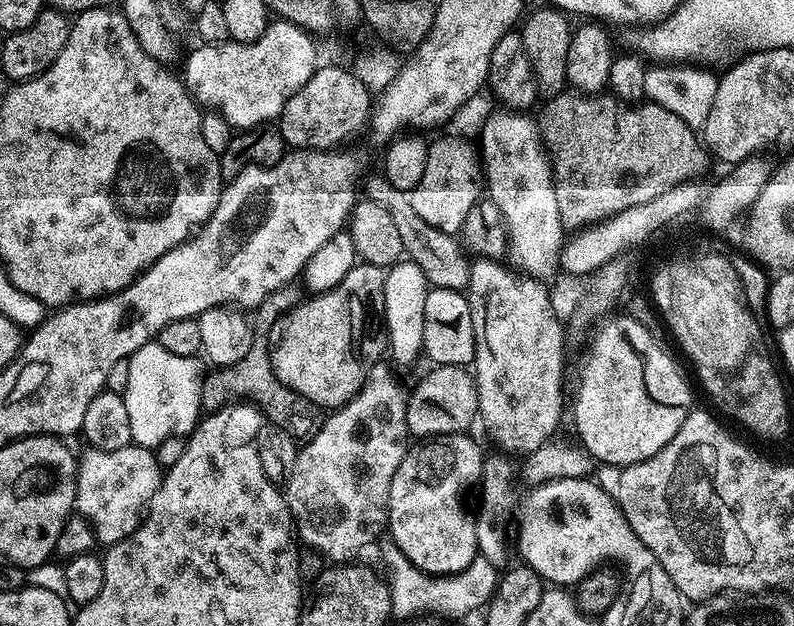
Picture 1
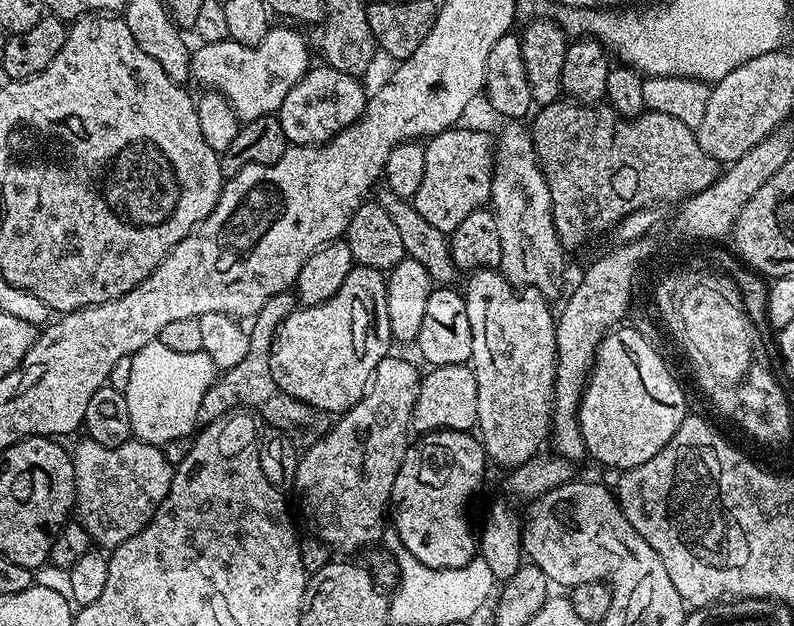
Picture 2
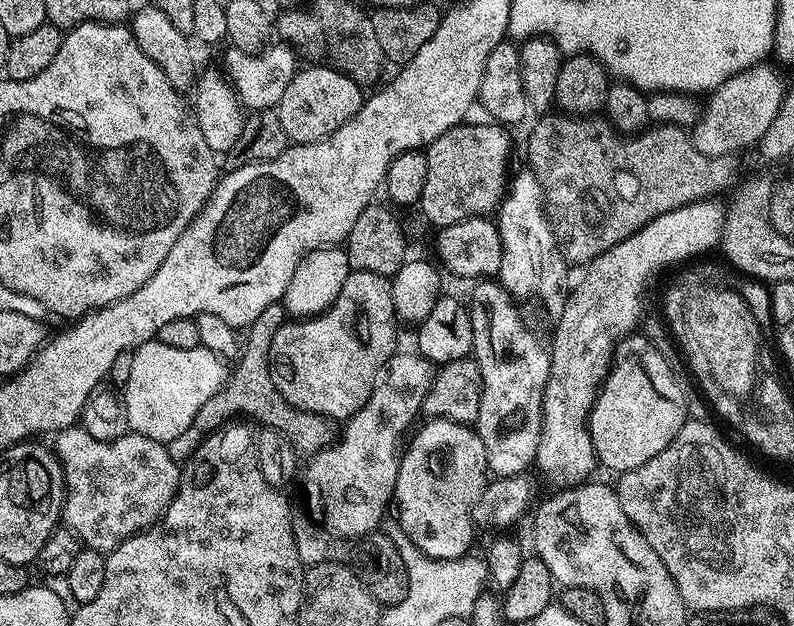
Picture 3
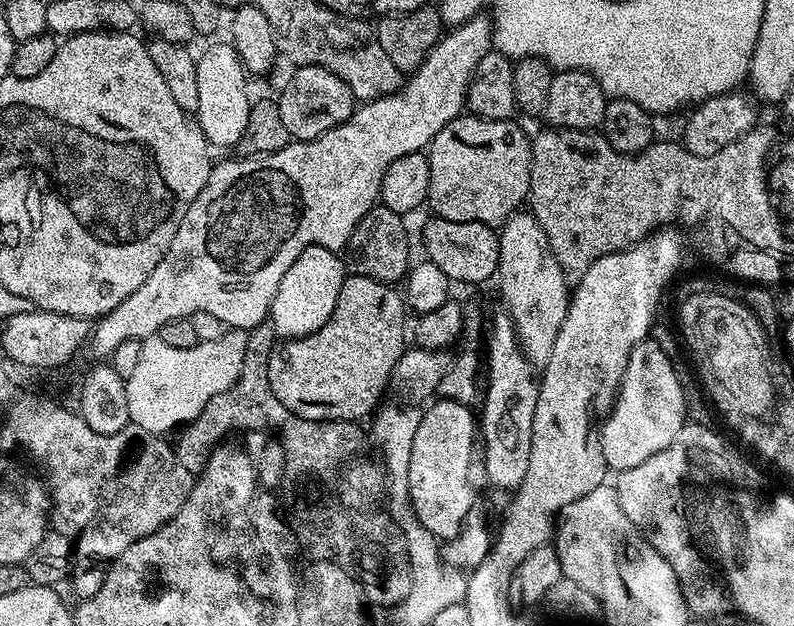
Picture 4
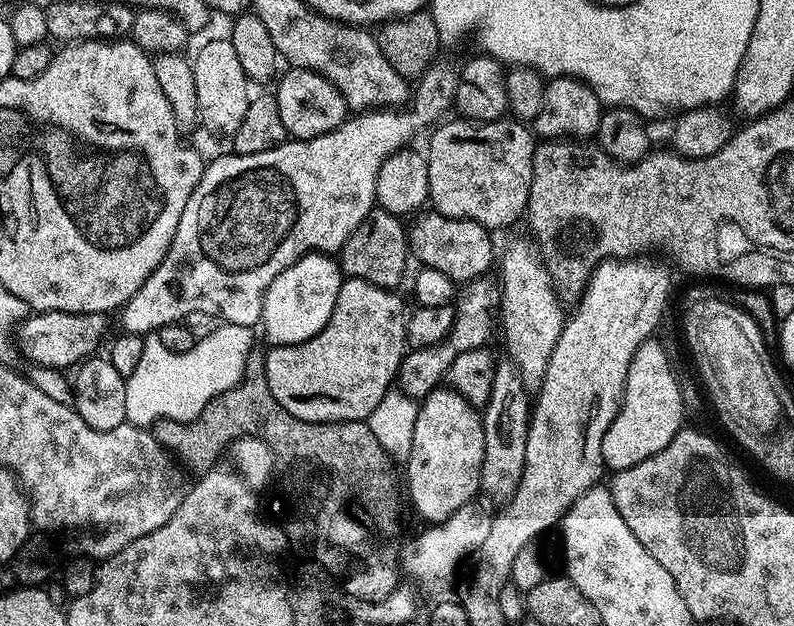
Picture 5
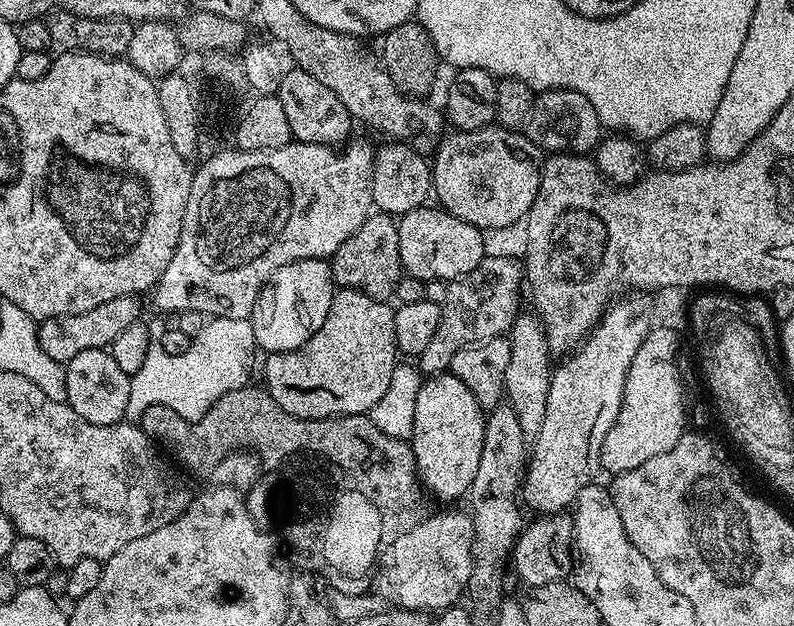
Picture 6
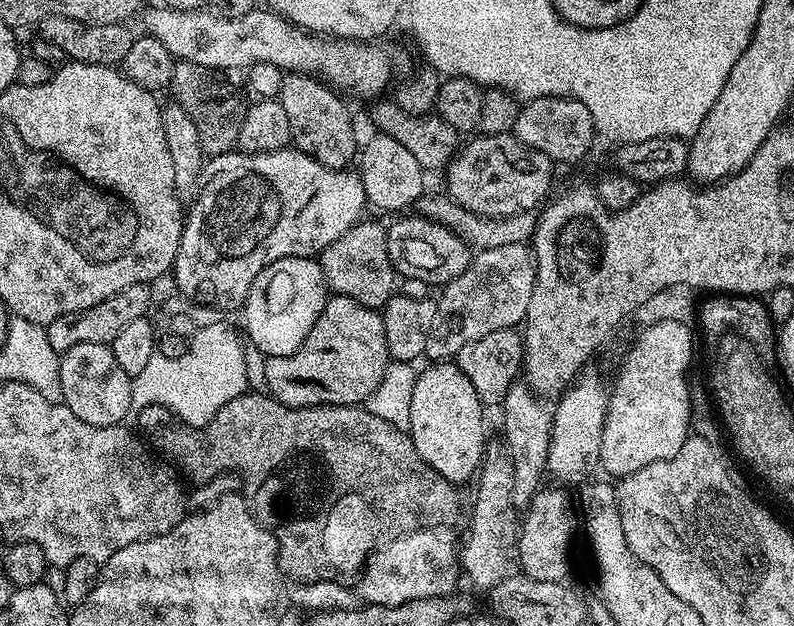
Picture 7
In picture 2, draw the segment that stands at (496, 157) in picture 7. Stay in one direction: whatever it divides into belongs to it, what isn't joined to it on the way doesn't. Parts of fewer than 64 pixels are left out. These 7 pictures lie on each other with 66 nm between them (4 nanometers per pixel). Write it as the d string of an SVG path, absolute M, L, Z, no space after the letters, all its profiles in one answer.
M464 127L448 128L424 144L426 170L422 174L422 186L418 186L410 200L430 226L445 234L451 234L462 218L481 211L492 198L493 137L476 128Z

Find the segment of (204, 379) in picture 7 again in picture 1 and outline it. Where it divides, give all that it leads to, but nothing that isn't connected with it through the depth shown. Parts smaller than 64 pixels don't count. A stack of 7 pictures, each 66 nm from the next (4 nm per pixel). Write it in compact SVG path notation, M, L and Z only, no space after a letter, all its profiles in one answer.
M155 342L143 344L127 361L130 379L126 381L126 390L122 395L126 411L130 413L132 443L139 448L155 450L164 440L191 434L202 416L201 361L195 356L181 358L178 354L170 354L170 350L162 350L162 346Z

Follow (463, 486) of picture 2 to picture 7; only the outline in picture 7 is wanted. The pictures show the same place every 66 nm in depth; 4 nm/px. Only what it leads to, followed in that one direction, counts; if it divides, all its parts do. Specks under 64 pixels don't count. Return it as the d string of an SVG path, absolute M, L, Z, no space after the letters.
M432 362L427 366L429 368L421 371L414 382L410 422L406 431L418 454L437 474L452 484L464 486L468 479L471 481L477 475L480 461L484 459L486 408L474 391L470 378L462 374L459 364Z

